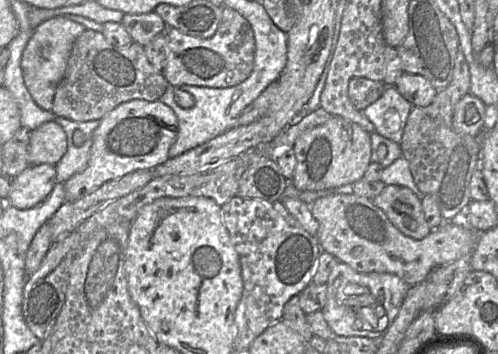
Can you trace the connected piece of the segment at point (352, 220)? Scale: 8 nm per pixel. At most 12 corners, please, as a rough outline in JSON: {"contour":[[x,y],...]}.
{"contour":[[354,193],[308,205],[322,251],[410,286],[471,256],[445,221],[415,240]]}

